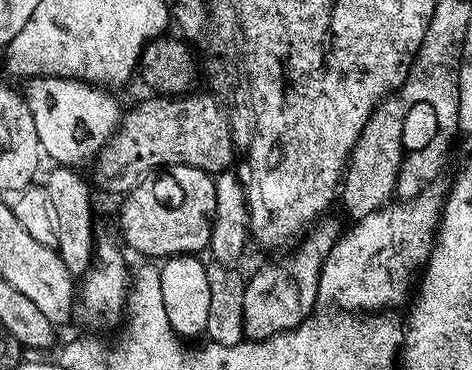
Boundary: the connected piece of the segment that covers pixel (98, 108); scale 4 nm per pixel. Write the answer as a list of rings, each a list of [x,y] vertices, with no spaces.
[[[37,76],[27,81],[26,103],[34,118],[34,130],[38,130],[43,155],[60,166],[81,166],[87,160],[95,161],[104,149],[104,143],[116,132],[120,124],[122,107],[111,96],[107,87],[87,80],[69,80],[66,76]]]

